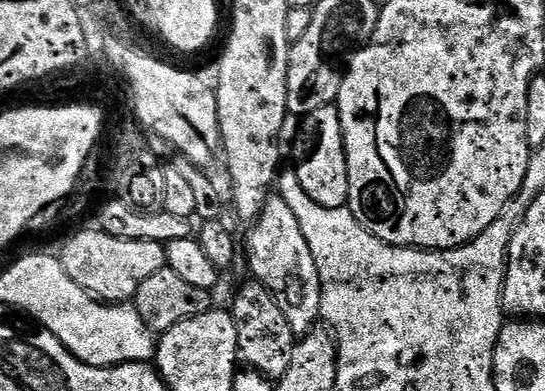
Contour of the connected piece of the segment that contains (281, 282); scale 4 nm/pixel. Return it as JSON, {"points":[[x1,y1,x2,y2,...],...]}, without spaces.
{"points":[[280,196,265,199,265,209,257,215,253,226,245,234,245,258,254,279,262,282,275,296,287,324,291,324,294,335,301,336,318,321,321,313,321,277,311,256,311,248,295,220,295,212,287,208]]}

